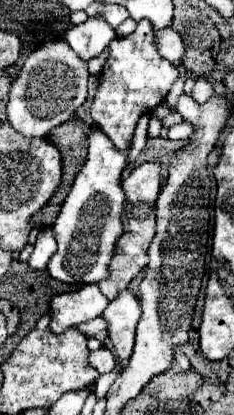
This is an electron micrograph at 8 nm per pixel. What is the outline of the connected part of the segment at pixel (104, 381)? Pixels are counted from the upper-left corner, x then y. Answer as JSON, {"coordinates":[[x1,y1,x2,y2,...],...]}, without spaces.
{"coordinates":[[118,371,108,373,108,375,100,375,100,377,96,379,96,389,94,389,94,393,96,393,98,399,102,399,102,397,108,393,108,389,110,389,110,385,114,383,116,375,118,375]]}

